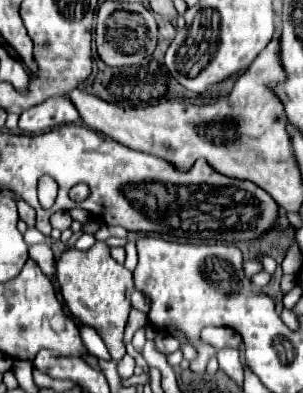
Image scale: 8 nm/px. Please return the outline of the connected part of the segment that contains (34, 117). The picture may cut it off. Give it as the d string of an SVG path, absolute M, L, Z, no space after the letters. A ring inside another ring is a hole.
M61 95L61 97L49 97L43 103L23 111L19 117L19 129L23 133L33 135L33 133L43 133L57 125L77 123L77 121L79 113L75 105L69 101L67 95Z

